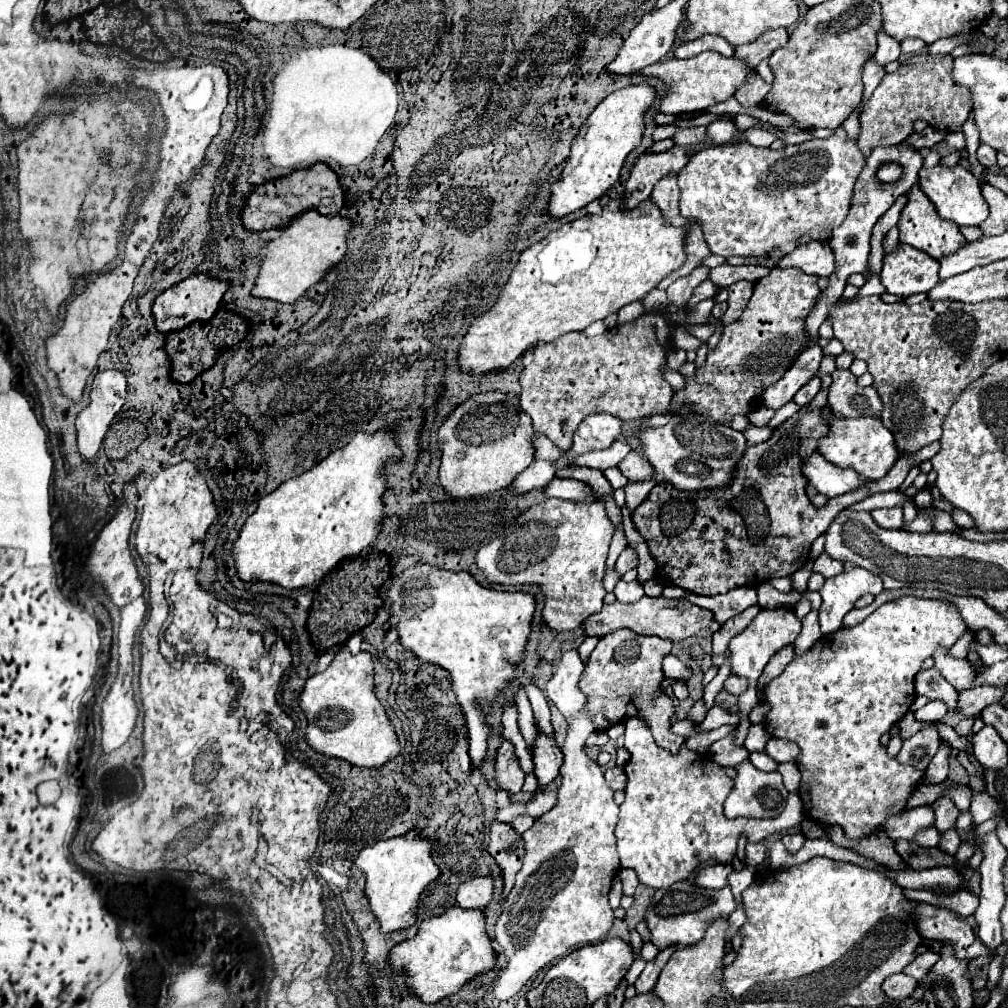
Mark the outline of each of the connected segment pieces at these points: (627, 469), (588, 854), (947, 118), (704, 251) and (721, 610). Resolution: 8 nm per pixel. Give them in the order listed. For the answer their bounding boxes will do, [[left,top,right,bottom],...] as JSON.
[[617,451,655,481],[493,651,621,999],[857,53,971,157],[657,227,713,289],[687,587,757,627]]

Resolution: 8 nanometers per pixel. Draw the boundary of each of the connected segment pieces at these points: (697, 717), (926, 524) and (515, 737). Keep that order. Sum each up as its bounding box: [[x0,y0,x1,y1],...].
[[686,699,707,723],[901,515,933,531],[503,705,533,773]]

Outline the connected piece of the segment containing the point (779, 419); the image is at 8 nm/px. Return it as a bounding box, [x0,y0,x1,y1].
[767,401,799,427]

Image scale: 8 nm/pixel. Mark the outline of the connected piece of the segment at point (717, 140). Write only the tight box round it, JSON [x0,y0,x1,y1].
[707,121,745,145]

